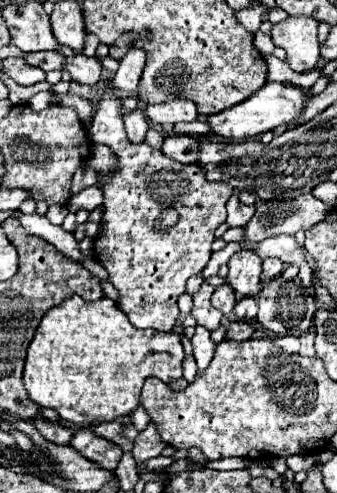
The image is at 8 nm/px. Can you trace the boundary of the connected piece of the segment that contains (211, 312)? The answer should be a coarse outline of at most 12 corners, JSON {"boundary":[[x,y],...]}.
{"boundary":[[203,282],[193,296],[197,324],[217,330],[223,314],[211,306],[213,286]]}

